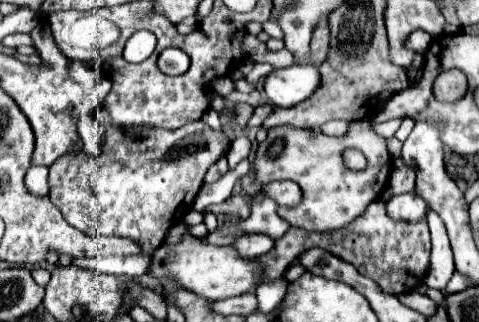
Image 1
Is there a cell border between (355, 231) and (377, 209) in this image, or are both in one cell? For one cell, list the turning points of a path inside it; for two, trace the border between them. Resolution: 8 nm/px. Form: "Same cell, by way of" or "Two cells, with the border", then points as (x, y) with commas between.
Same cell, by way of (369, 222)

